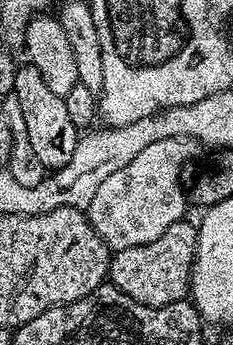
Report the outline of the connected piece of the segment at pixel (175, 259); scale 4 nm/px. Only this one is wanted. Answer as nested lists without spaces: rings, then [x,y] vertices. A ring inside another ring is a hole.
[[[186,218],[177,220],[157,241],[149,241],[149,245],[133,245],[133,249],[121,249],[114,252],[109,268],[110,286],[121,289],[133,301],[141,301],[141,305],[160,307],[161,305],[173,305],[177,301],[187,299],[191,290],[191,266],[195,264],[195,250],[199,240],[199,229],[194,222],[187,223]]]

